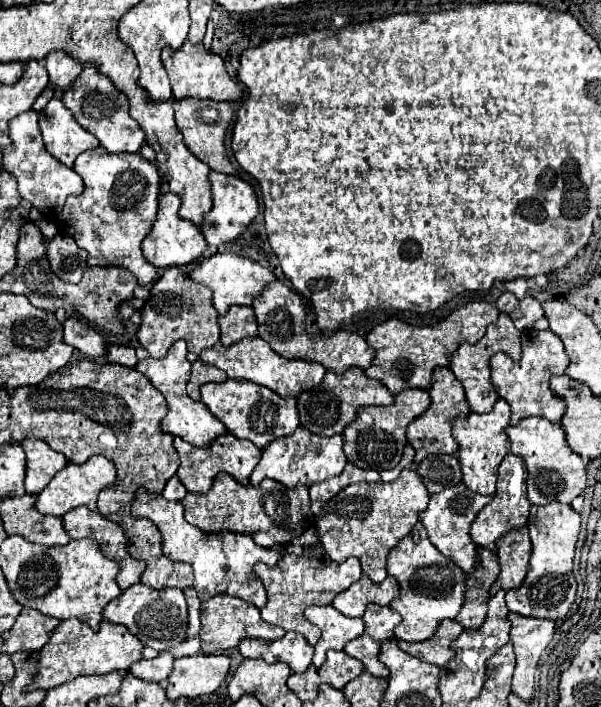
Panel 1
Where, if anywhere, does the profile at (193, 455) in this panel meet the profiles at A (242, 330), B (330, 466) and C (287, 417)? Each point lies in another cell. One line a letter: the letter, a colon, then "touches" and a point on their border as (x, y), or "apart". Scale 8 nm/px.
A: apart
B: touches (255, 466)
C: touches (245, 439)

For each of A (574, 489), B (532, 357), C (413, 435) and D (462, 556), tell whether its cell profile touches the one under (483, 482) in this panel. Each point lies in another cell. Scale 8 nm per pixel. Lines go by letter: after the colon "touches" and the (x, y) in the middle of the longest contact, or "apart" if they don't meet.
A: touches (507, 437)
B: touches (508, 406)
C: touches (452, 433)
D: touches (475, 490)

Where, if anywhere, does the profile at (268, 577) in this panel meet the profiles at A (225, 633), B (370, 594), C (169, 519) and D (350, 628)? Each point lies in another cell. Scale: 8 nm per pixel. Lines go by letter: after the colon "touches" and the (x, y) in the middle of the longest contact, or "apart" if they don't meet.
A: touches (270, 623)
B: touches (346, 589)
C: touches (260, 578)
D: touches (311, 622)

